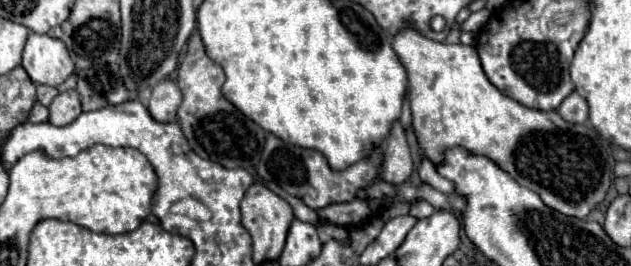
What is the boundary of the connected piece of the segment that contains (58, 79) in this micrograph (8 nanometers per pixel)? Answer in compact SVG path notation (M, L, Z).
M30 32L26 40L22 66L34 84L48 86L60 86L74 72L74 62L70 60L64 42L34 32Z

